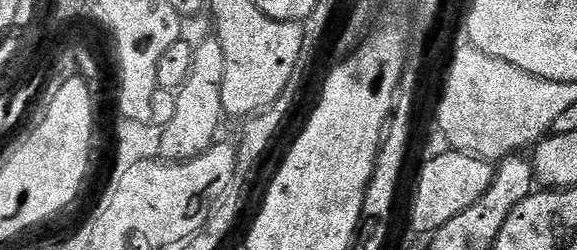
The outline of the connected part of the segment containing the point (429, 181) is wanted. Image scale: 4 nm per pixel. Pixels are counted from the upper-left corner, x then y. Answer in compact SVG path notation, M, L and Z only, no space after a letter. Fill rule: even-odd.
M448 151L426 160L420 168L416 193L412 196L412 228L416 232L435 234L442 226L446 226L446 222L470 210L470 206L474 206L474 202L478 202L478 198L490 190L496 170L489 161L467 156L465 152Z

